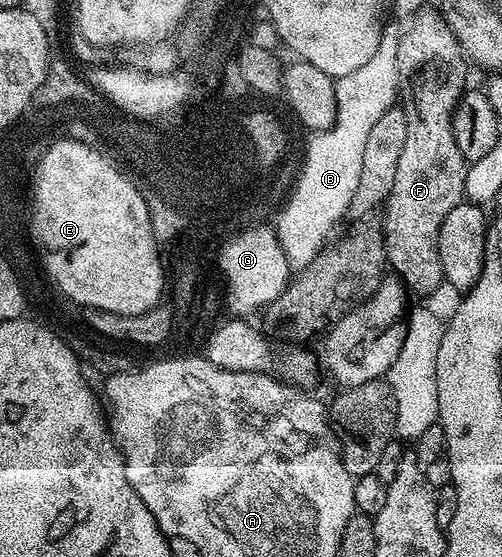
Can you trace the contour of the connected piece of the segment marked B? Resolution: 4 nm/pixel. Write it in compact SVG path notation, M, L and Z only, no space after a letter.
M381 41L378 52L362 68L344 78L335 79L336 83L336 123L328 130L321 130L308 146L308 155L304 158L304 171L296 182L296 191L288 198L280 219L274 222L276 238L280 242L286 260L297 268L311 267L313 260L325 249L329 241L328 233L340 222L344 213L352 210L352 201L358 188L358 180L362 176L362 156L366 152L366 140L370 136L370 128L378 124L378 120L388 110L393 109L396 98L396 73L402 70L402 63L395 41Z

